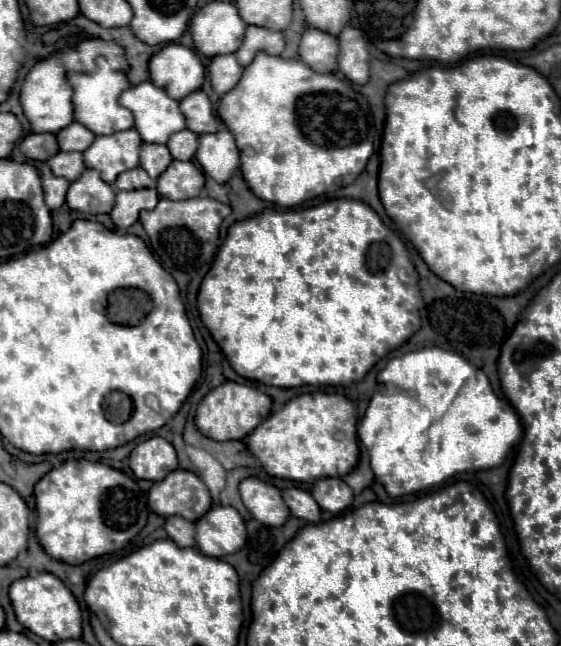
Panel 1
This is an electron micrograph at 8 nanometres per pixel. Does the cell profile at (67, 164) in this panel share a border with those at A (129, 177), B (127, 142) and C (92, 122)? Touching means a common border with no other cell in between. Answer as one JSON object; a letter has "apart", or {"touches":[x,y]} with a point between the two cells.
{"A":"apart","B":{"touches":[83,160]},"C":"apart"}

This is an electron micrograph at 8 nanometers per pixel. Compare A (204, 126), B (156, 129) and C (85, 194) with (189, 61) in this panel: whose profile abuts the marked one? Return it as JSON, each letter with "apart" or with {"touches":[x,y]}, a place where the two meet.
{"A":{"touches":[190,93]},"B":{"touches":[164,90]},"C":"apart"}

